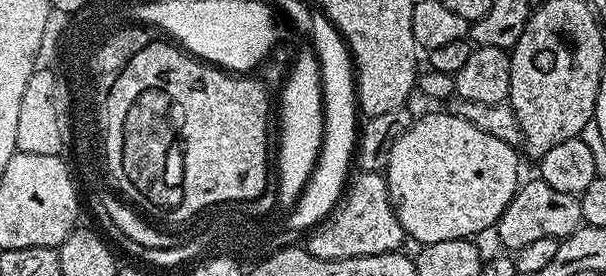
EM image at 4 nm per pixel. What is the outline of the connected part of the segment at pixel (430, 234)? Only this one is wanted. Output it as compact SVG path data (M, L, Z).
M441 111L417 116L398 143L394 143L386 170L388 194L405 234L420 245L429 245L446 239L472 239L477 236L475 233L484 233L487 229L489 232L521 184L520 157L516 152L513 146L502 143L502 139L478 131L474 123L466 123L466 119L453 113Z

